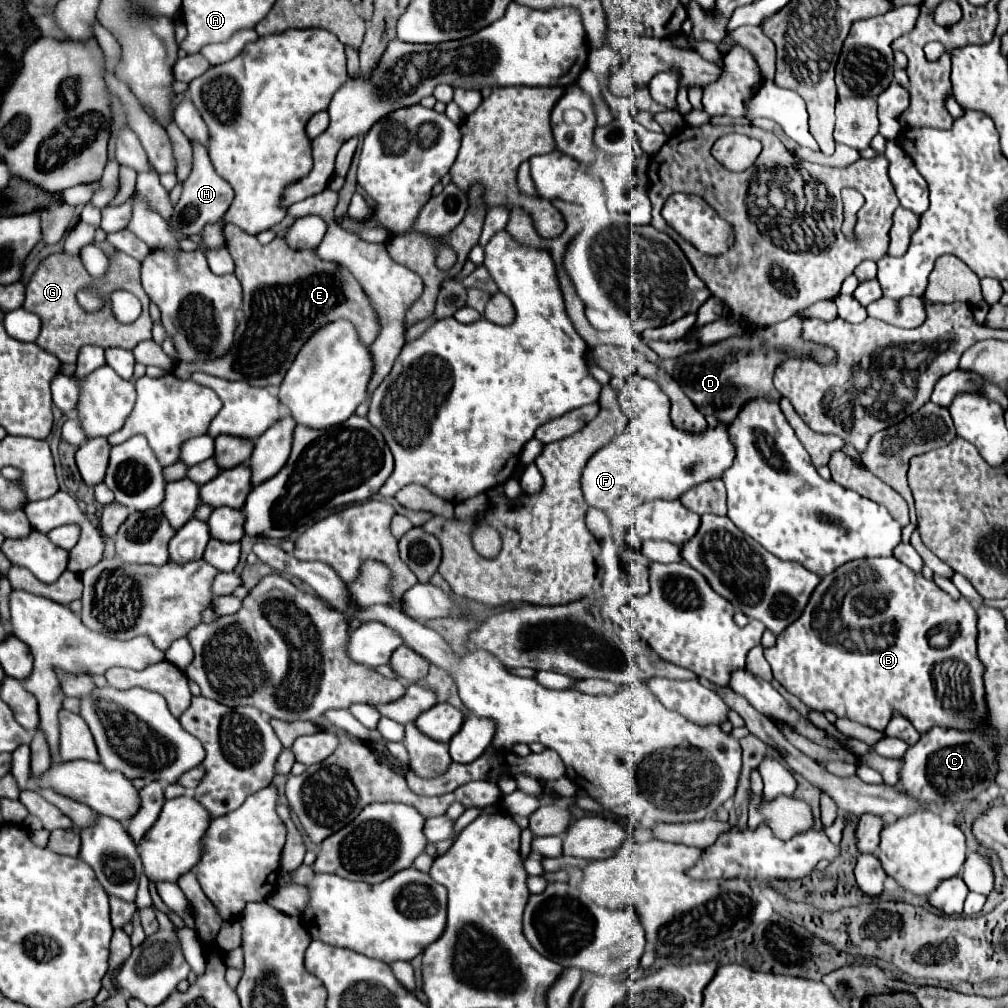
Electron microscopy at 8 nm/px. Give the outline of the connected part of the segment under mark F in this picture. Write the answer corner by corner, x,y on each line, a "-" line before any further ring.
631,375
617,395
619,395
619,405
625,411
629,423
621,435
613,437
611,443
607,443
603,449
599,449
587,461
581,483
583,483
583,493
585,493
587,503
591,507
601,509
611,519
613,529
617,533
623,533
633,527
633,521
635,521
633,515
641,503
645,503
649,499
657,499
657,497
659,499
677,499
685,491
689,491
705,481
721,479
723,473
733,465
735,445
731,443
729,433
727,433
729,423
719,421
715,429
707,427
703,433
687,433
687,431
673,427
673,423
669,419
669,397
659,389
659,385
653,379
647,379
641,375

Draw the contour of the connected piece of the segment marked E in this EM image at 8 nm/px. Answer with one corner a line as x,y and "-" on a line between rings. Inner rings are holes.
231,223
225,227
225,241
235,259
235,277
243,285
245,317
239,321
235,345
229,355
209,363
177,363
173,373
179,379
189,379
193,371
205,371
229,381
247,381
253,387
279,385
301,349
301,343
305,343
317,327
333,319
353,319
363,343
371,345
379,335
381,325
377,311
373,311
369,297
347,267
323,261
311,249
291,249
281,237
273,239
269,245
261,245
255,235

